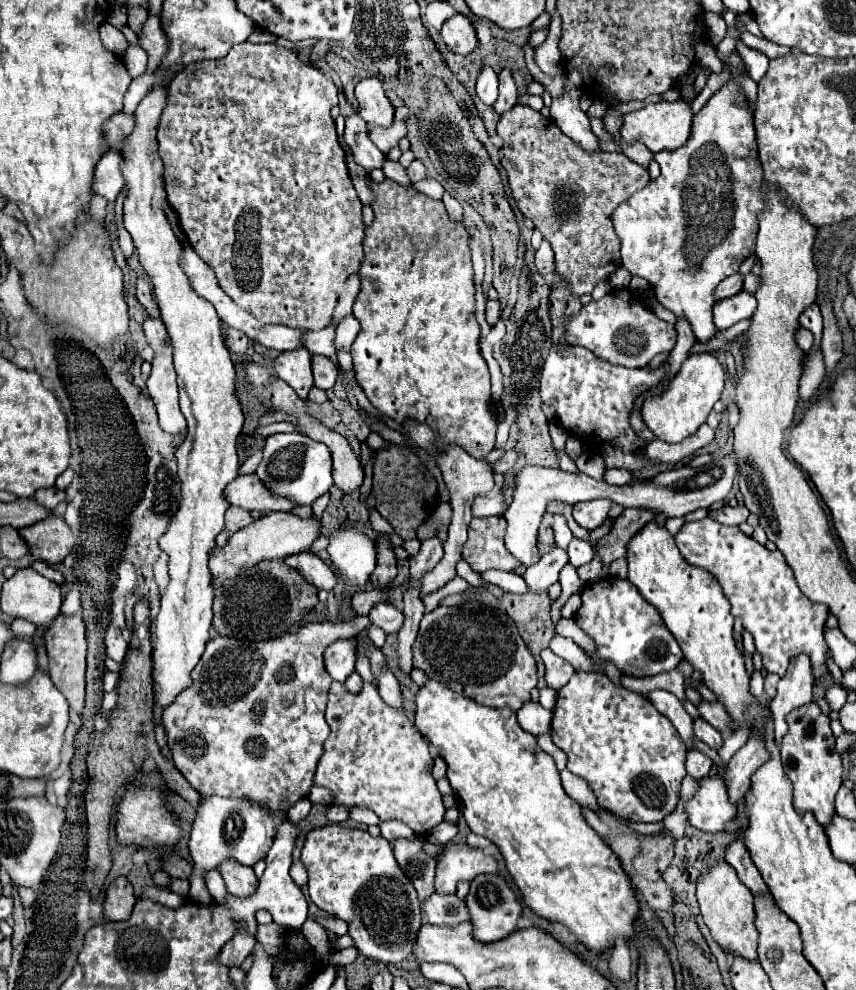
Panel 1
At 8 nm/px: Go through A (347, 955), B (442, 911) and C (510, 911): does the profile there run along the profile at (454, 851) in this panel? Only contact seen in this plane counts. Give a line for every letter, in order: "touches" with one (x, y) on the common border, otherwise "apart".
A: apart
B: touches (444, 894)
C: touches (483, 873)

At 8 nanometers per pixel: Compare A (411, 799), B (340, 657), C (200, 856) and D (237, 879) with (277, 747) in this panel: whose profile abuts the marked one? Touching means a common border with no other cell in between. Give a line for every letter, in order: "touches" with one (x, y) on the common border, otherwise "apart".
A: touches (327, 737)
B: touches (325, 651)
C: touches (246, 798)
D: apart

